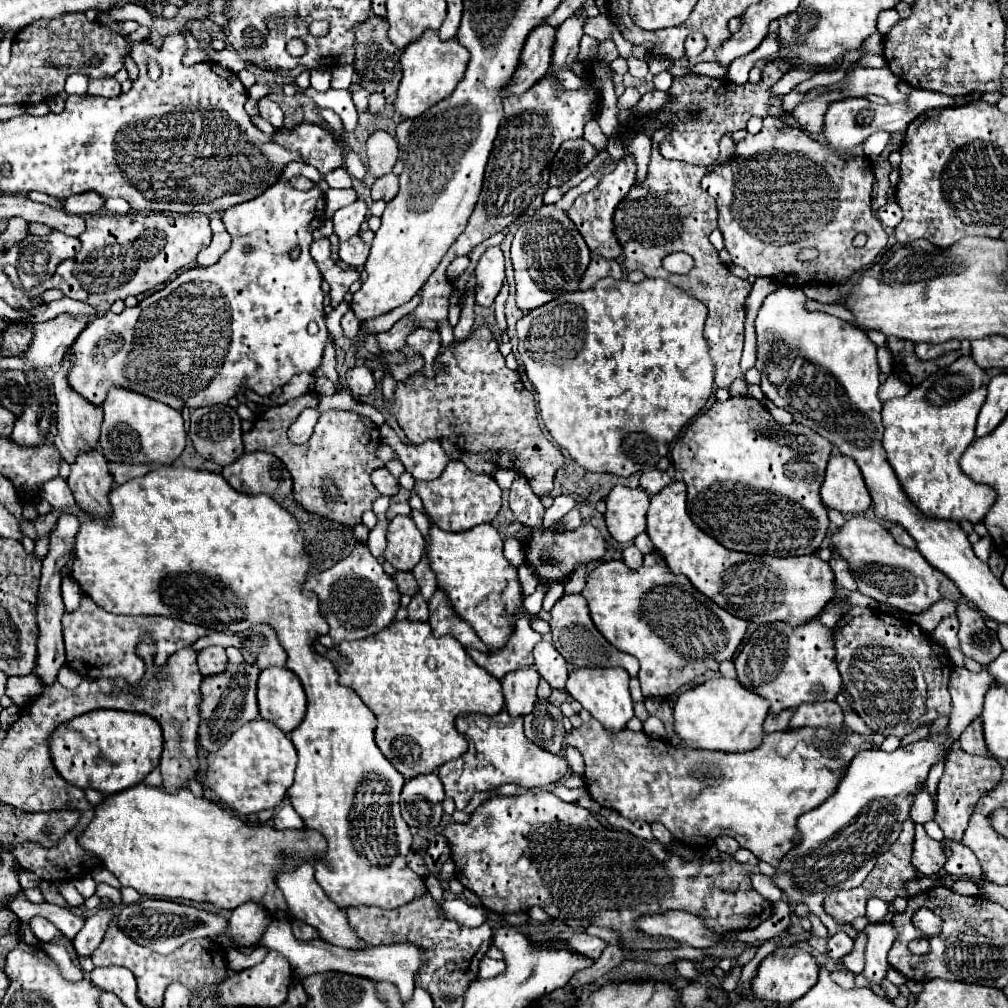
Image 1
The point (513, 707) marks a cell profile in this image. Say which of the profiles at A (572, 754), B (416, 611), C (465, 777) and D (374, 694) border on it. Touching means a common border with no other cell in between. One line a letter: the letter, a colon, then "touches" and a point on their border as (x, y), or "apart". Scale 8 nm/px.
A: apart
B: apart
C: touches (511, 715)
D: touches (502, 693)

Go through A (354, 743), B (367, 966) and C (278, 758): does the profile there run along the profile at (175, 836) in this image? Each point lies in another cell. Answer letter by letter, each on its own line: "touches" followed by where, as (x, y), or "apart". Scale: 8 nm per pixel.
A: touches (323, 837)
B: touches (280, 917)
C: touches (225, 808)

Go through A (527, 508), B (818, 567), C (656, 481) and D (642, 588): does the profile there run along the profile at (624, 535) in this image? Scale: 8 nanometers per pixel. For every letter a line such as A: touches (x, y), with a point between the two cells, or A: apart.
A: apart
B: touches (646, 513)
C: touches (644, 490)
D: apart

